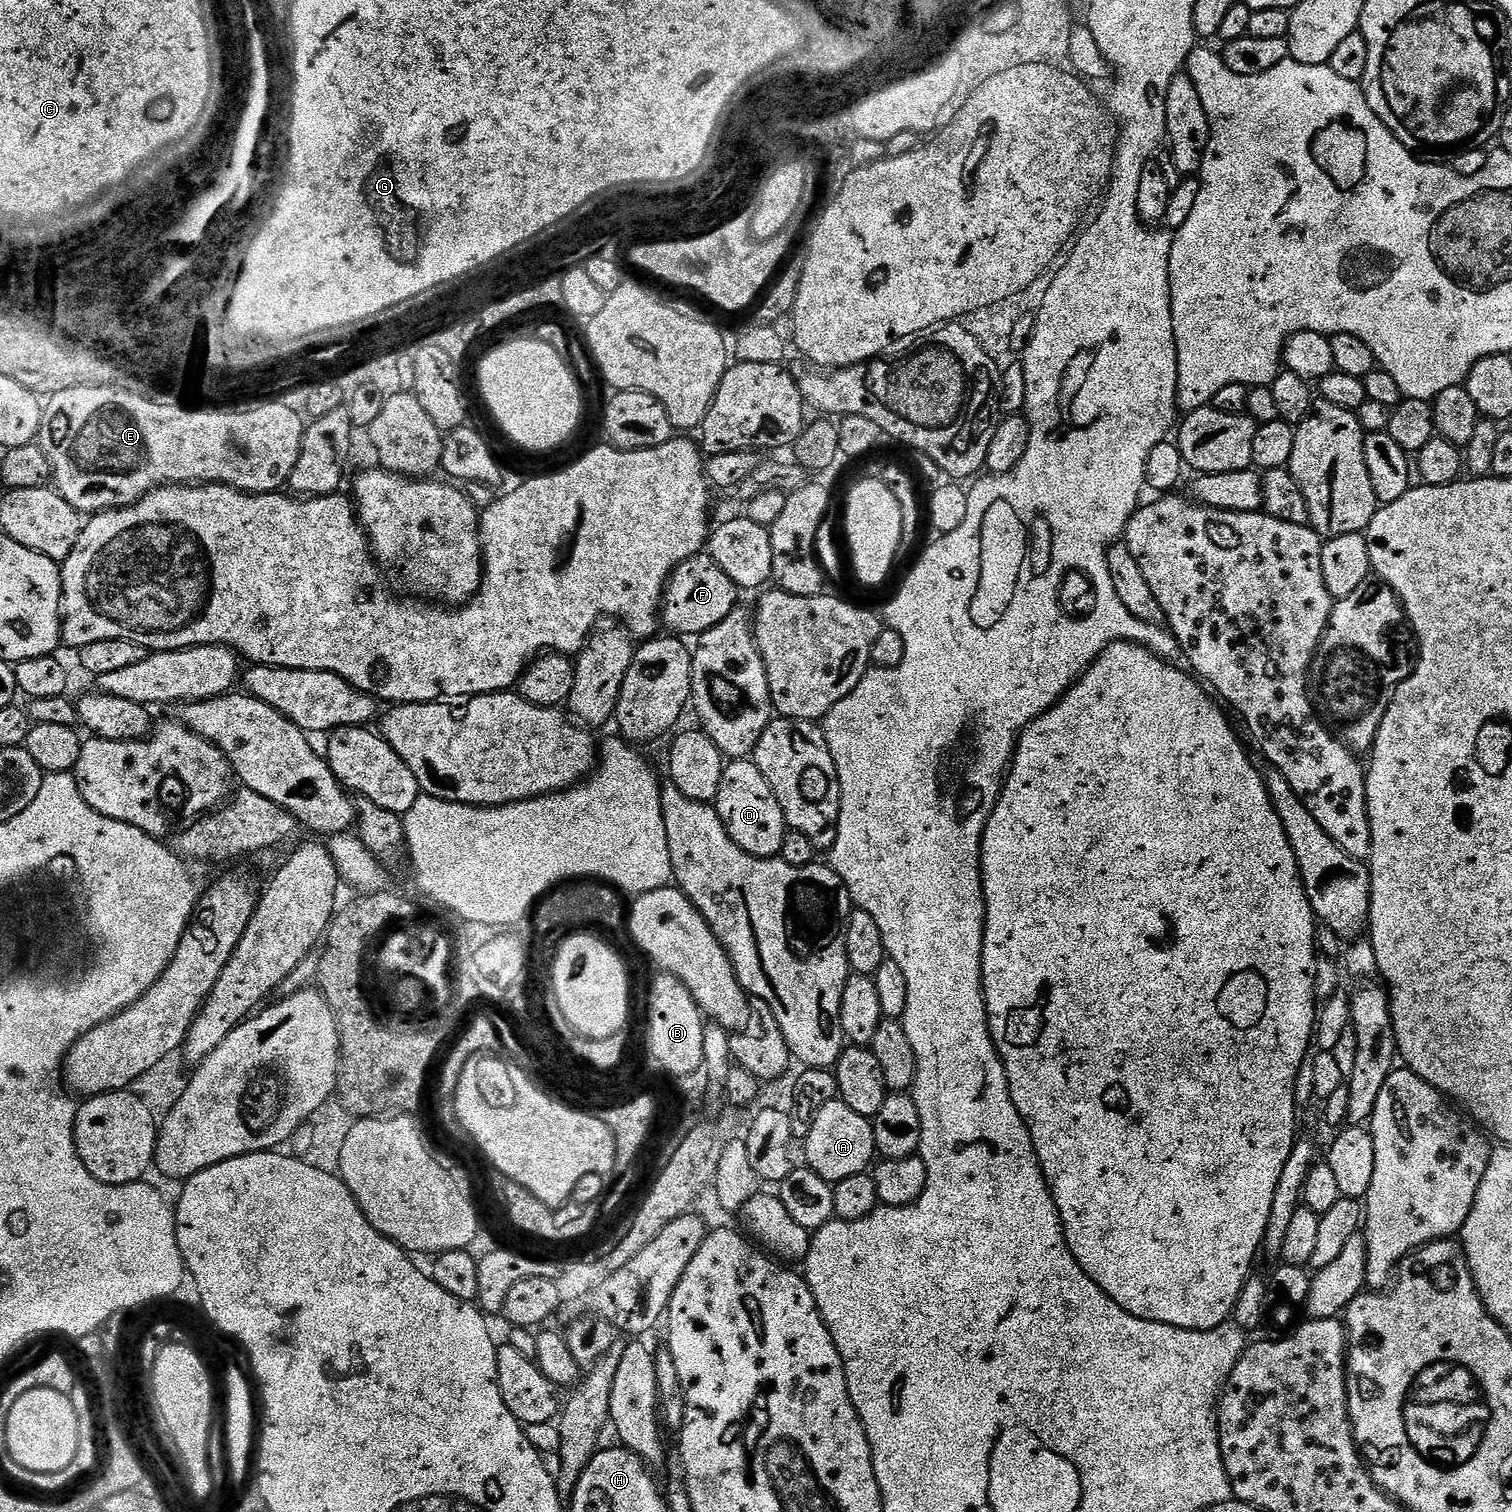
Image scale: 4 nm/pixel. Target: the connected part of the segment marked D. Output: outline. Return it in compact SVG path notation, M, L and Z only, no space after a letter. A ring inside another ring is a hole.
M745 758L725 763L722 786L718 786L714 807L722 818L724 829L735 844L742 846L742 850L755 856L779 857L786 831L782 806L778 806L778 798L774 798L770 782L762 778L762 770L758 770L755 759Z

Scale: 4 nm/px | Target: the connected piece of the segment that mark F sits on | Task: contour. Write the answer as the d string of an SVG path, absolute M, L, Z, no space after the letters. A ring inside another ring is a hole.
M707 554L692 556L672 571L668 587L664 589L662 624L669 633L680 638L699 637L700 633L718 626L738 606L738 589L726 570Z

